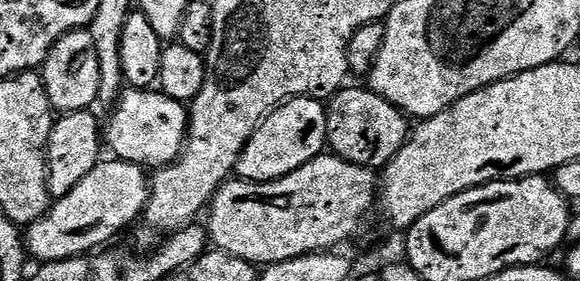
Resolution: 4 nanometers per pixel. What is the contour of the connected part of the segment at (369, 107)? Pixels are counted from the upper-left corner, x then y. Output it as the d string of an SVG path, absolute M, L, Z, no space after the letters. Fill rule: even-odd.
M363 85L351 86L339 90L327 103L328 146L331 153L344 158L350 164L368 166L377 172L383 171L407 144L410 119L394 104L390 104L390 100L378 96L372 89Z

